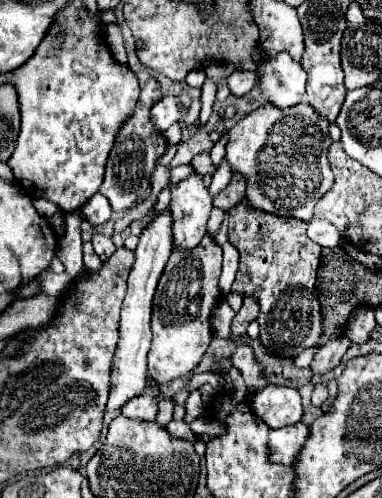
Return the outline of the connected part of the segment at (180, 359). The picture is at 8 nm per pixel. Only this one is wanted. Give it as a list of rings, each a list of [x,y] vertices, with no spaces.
[[[203,236],[199,246],[193,252],[185,252],[185,248],[175,248],[171,252],[171,258],[161,274],[161,280],[159,280],[159,286],[157,286],[157,292],[153,298],[153,314],[151,314],[153,342],[151,342],[151,350],[147,354],[147,364],[149,364],[149,378],[155,384],[165,384],[169,380],[181,378],[201,362],[201,358],[213,338],[211,310],[213,310],[213,304],[217,304],[217,300],[221,296],[219,274],[221,274],[221,246],[211,236]]]

